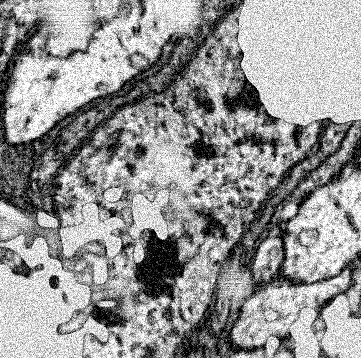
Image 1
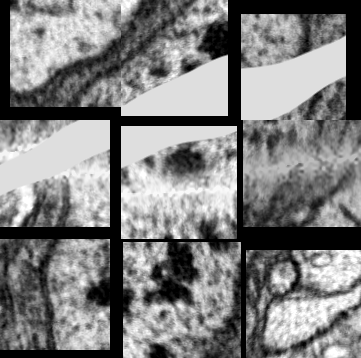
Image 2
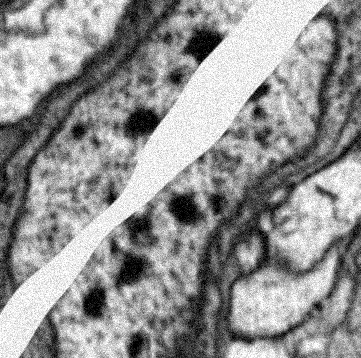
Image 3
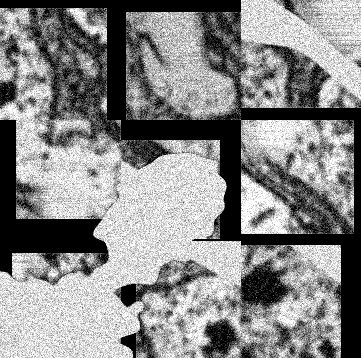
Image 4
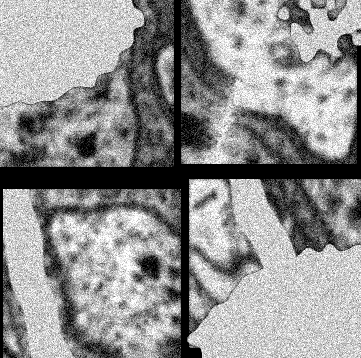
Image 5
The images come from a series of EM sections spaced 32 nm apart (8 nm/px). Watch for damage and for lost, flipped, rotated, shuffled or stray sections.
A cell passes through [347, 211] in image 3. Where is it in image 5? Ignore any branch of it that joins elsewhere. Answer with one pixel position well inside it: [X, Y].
[200, 209]

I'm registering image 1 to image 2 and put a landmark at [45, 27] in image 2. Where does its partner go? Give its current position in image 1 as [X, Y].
[59, 74]

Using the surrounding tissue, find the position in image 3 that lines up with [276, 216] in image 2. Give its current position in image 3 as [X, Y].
[249, 202]

